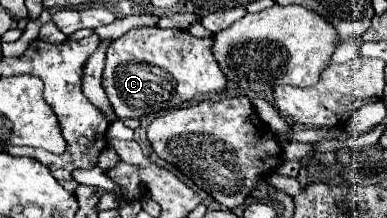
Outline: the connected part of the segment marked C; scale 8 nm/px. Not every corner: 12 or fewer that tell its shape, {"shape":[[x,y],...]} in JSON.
{"shape":[[133,28],[107,48],[117,118],[223,92],[211,38]]}

